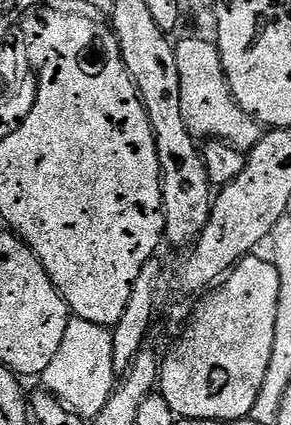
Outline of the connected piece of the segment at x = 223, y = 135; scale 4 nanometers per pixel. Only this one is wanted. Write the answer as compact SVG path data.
M198 36L175 43L178 56L178 80L182 88L182 120L197 140L231 142L238 150L252 150L262 137L261 123L250 117L236 102L222 68L220 49L215 41L207 42Z

